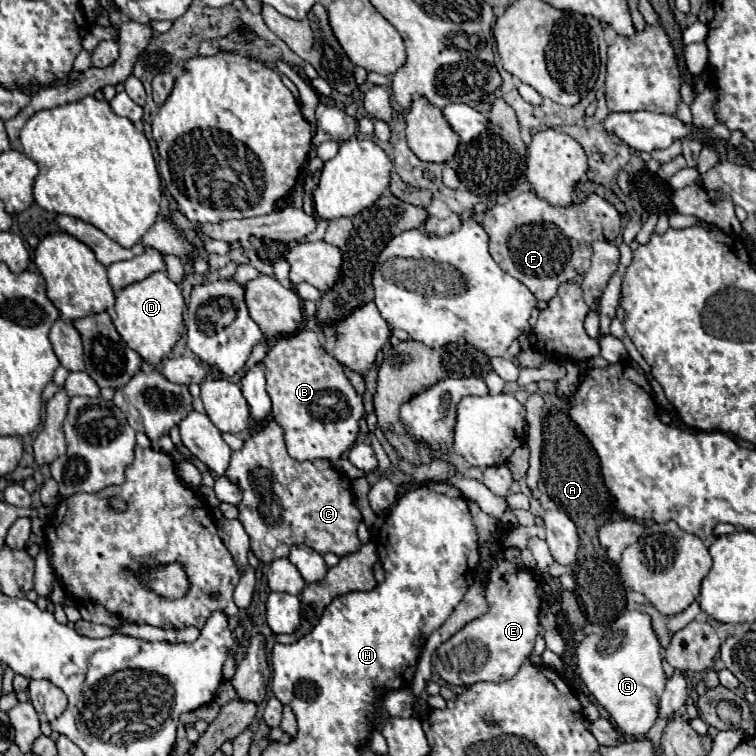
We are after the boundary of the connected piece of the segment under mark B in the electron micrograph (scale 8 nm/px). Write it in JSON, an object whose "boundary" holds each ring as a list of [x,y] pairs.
{"boundary":[[[304,328],[282,336],[270,346],[262,364],[266,366],[266,392],[272,400],[272,420],[284,430],[288,454],[300,462],[336,462],[354,444],[364,406],[362,396],[354,392],[342,366],[322,350],[320,336]]]}

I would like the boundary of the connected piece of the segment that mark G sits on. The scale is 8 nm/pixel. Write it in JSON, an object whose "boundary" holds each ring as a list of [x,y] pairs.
{"boundary":[[[626,612],[608,630],[588,634],[576,648],[576,668],[582,682],[622,734],[640,738],[658,718],[658,700],[666,684],[660,652],[652,620],[642,612]]]}

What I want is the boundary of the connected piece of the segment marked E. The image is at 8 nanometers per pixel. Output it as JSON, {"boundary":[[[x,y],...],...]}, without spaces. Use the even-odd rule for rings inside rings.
{"boundary":[[[498,558],[486,584],[486,598],[494,598],[490,610],[484,616],[468,622],[460,632],[440,644],[434,654],[432,664],[440,678],[454,686],[512,678],[534,650],[534,638],[544,634],[538,622],[540,600],[536,596],[536,586],[538,578],[530,570],[518,570],[512,562]]]}

